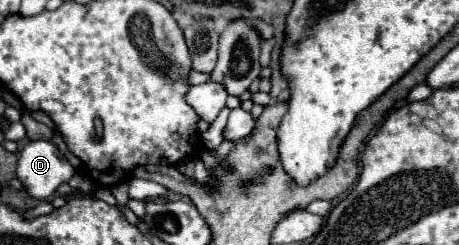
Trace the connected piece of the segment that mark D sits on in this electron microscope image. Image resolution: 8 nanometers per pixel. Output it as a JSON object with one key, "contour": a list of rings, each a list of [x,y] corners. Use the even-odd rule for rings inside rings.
{"contour":[[[30,141],[18,159],[18,179],[36,199],[50,197],[62,183],[70,181],[74,167],[58,153],[52,141]]]}

